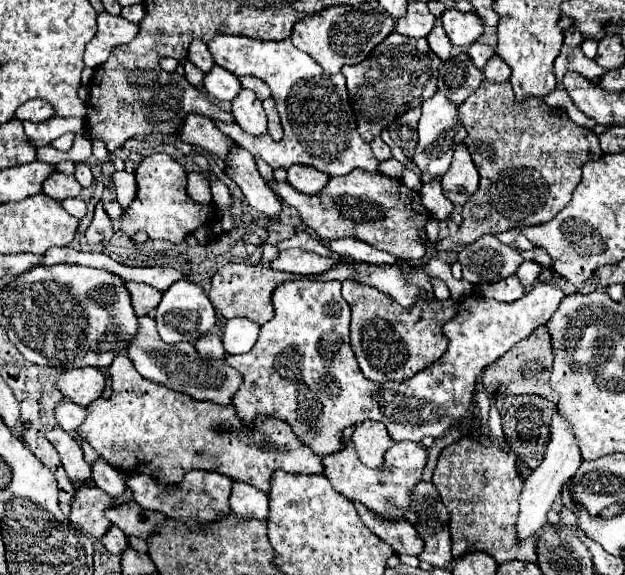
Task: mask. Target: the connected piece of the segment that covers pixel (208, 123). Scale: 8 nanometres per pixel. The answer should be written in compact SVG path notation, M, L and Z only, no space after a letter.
M189 113L185 115L181 129L175 135L179 141L189 143L189 145L197 145L209 153L219 155L223 161L227 159L229 147L233 147L233 139L223 135L215 123L203 115L197 113Z

